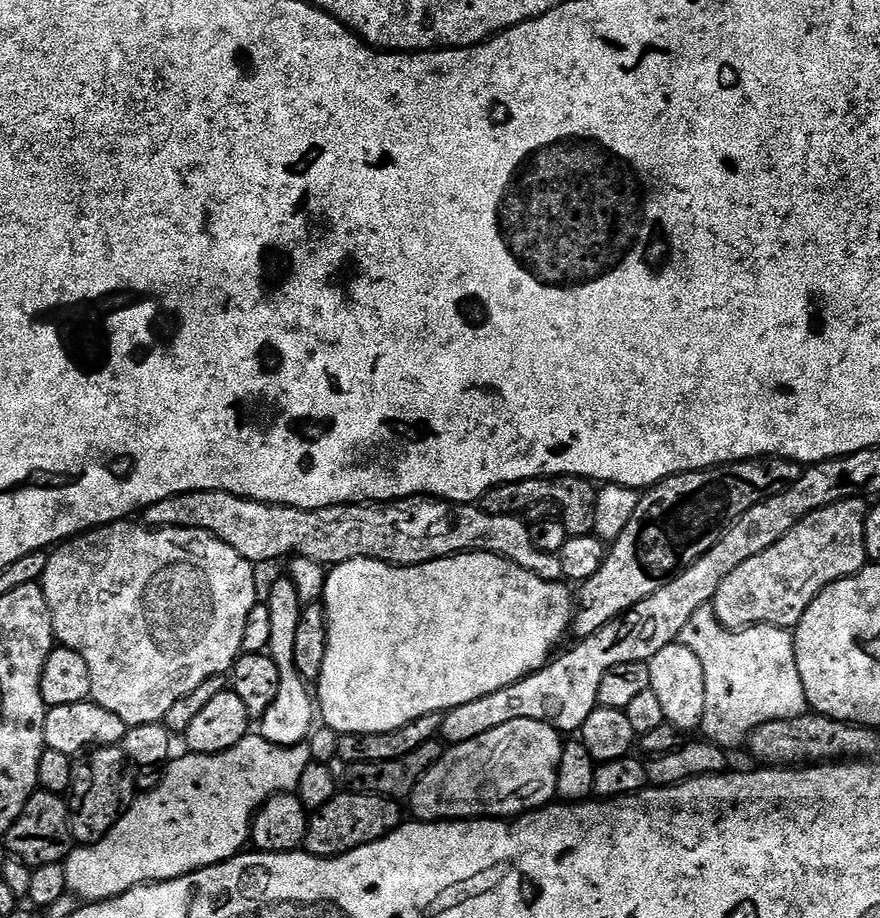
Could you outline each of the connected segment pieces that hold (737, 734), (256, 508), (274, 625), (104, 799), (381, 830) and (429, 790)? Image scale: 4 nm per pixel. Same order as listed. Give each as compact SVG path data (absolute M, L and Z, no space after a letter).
M711 606L694 610L690 622L682 626L679 643L684 644L702 662L702 674L706 678L706 710L702 714L702 732L712 743L725 750L733 750L745 743L752 731L771 720L793 720L809 711L806 690L802 686L802 674L798 674L798 662L794 654L796 645L793 633L786 628L769 624L753 624L742 629L727 628L718 622Z
M184 492L181 496L154 502L144 509L142 520L149 528L197 528L208 532L238 550L254 566L293 556L305 556L325 566L358 558L403 566L474 551L504 556L547 580L564 580L559 555L538 550L531 527L519 515L495 516L476 504L453 504L435 498L335 504L307 512L301 508L285 508L282 504L247 500L245 496L229 492Z
M291 586L274 589L266 597L266 603L270 610L270 642L266 651L274 658L274 662L278 662L280 681L278 682L278 695L274 698L274 702L270 702L270 710L266 710L266 714L259 717L258 732L272 744L289 748L307 741L314 727L312 719L317 719L318 716L317 709L314 707L313 693L312 696L308 693L309 685L298 674L294 662L294 637L298 634L302 605L296 589Z
M123 747L98 748L88 758L88 765L84 768L84 781L81 784L79 781L70 792L72 839L80 846L97 844L102 838L106 838L108 831L120 821L134 799L131 776L133 773L130 771L128 759L124 756Z
M337 791L336 796L326 802L326 806L315 809L309 815L304 848L312 856L344 856L370 842L378 842L383 836L389 836L395 828L401 827L405 819L404 812L396 805L399 803L395 799L372 796L368 792L348 792Z
M522 718L506 722L494 730L486 730L470 742L451 745L443 758L422 777L410 797L412 812L420 822L447 822L450 820L474 820L477 818L515 818L525 812L535 812L557 799L558 762L562 762L565 741L561 733L546 722L534 722Z

